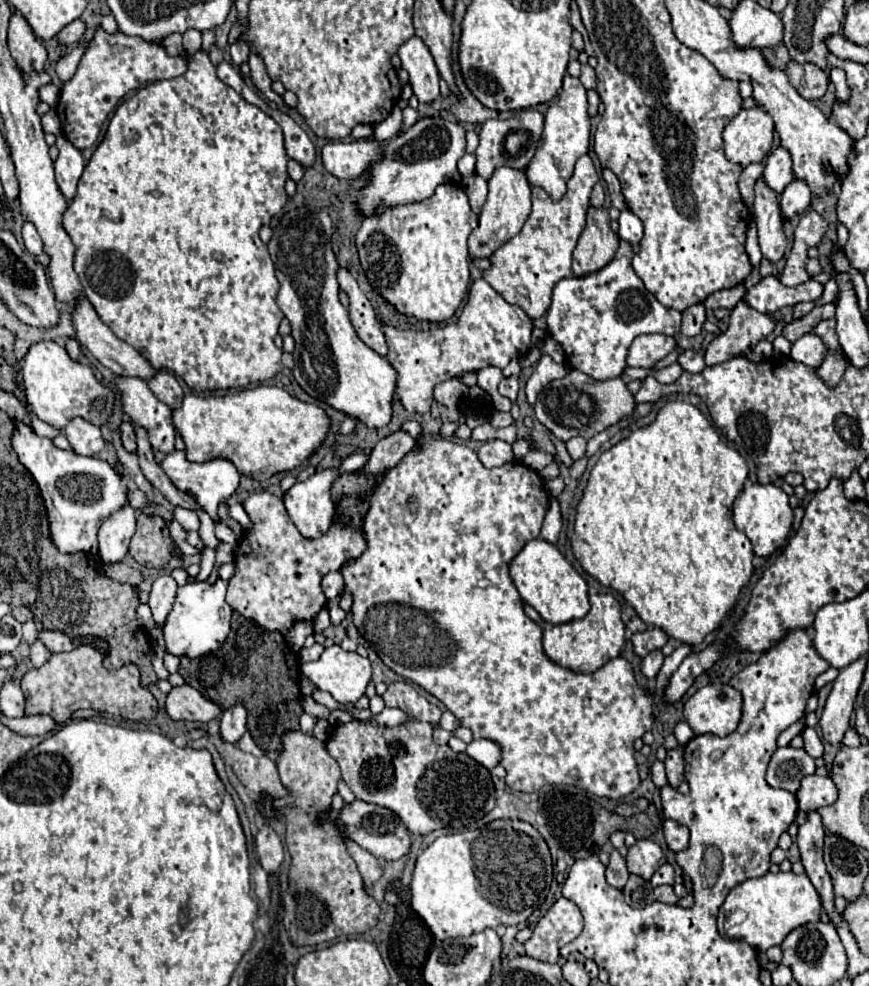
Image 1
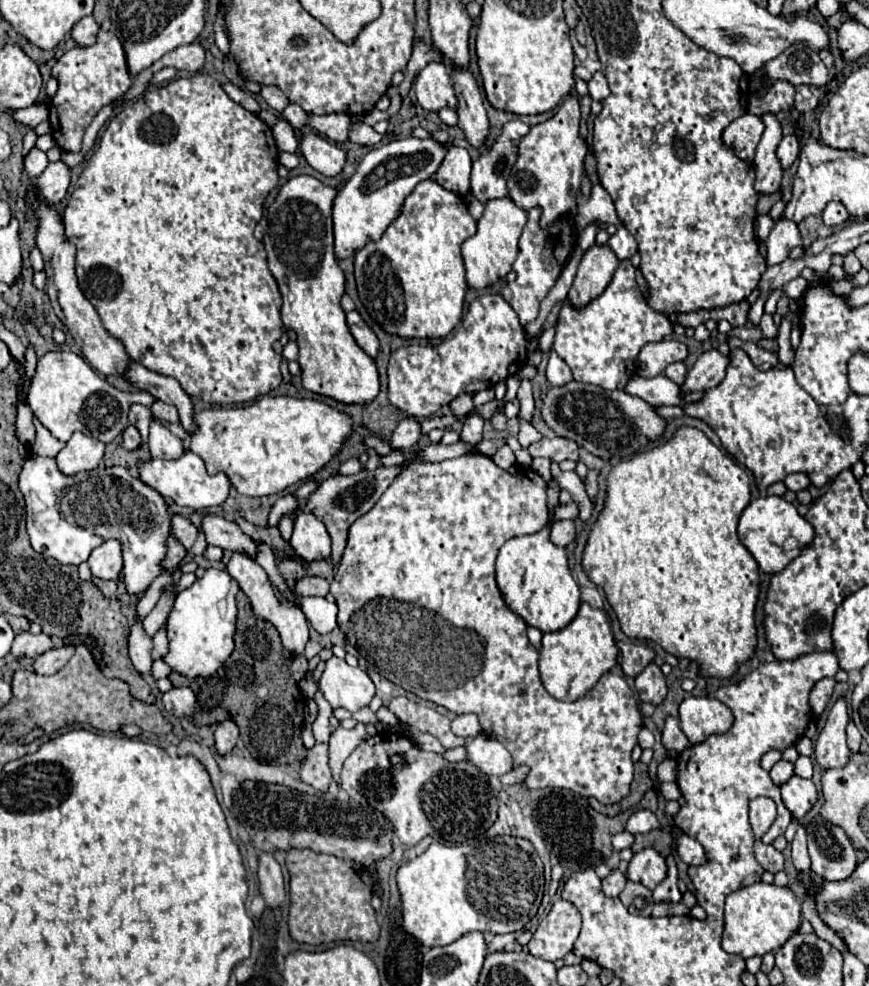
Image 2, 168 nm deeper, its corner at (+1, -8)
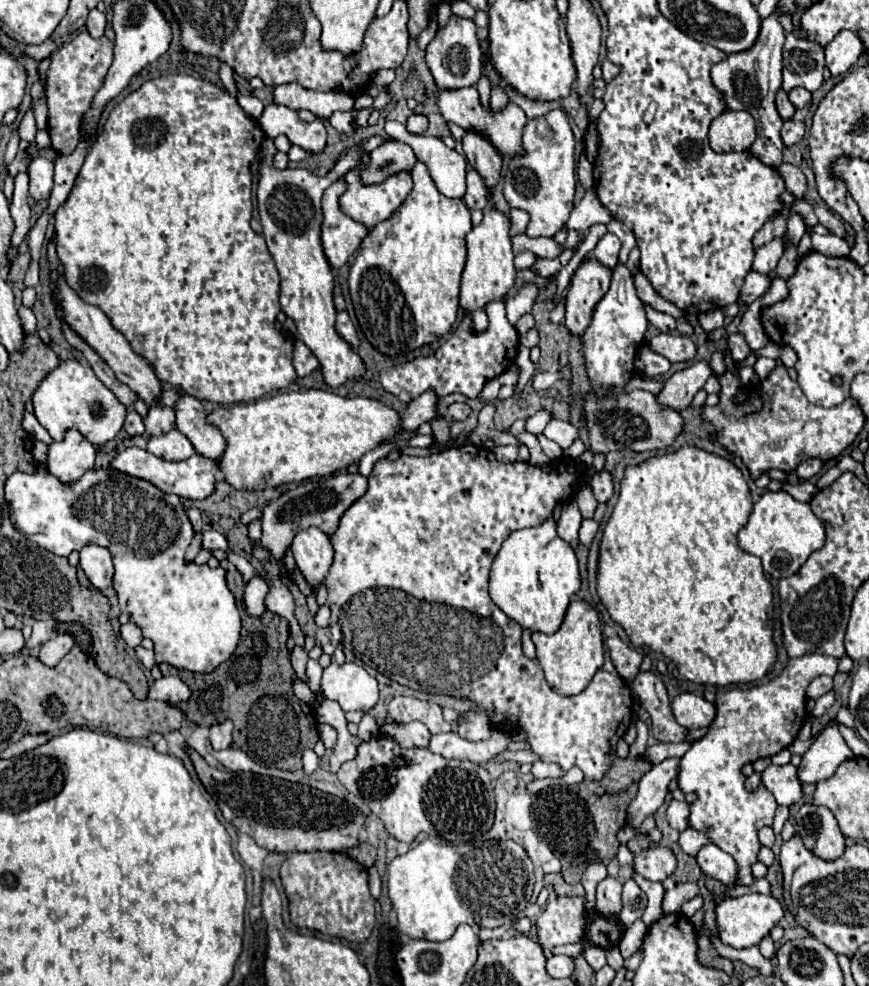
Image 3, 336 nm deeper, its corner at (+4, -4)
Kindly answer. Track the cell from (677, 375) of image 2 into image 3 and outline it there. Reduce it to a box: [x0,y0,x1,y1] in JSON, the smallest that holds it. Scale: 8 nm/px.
[634,344,670,378]

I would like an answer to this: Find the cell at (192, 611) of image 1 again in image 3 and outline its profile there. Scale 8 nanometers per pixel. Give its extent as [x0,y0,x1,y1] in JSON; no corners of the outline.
[4,466,240,672]

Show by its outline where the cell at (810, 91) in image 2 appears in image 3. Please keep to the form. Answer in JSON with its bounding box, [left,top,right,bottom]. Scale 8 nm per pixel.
[788,88,812,108]

